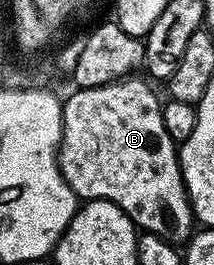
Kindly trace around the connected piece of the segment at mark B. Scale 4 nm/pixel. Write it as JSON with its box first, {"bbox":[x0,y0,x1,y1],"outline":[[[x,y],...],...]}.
{"bbox":[59,75,195,247],"outline":[[[141,75],[122,77],[119,81],[90,89],[77,89],[69,98],[64,98],[59,146],[61,173],[78,198],[115,203],[138,230],[154,233],[181,247],[195,232],[195,218],[181,174],[179,145],[167,135],[167,127],[163,127],[162,98],[157,98],[154,86],[144,76],[137,76]]]}

